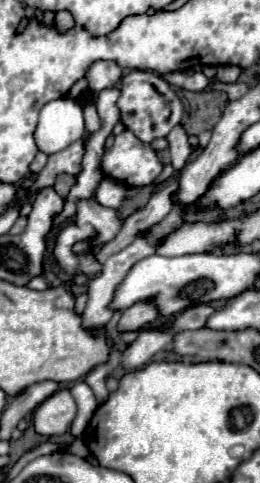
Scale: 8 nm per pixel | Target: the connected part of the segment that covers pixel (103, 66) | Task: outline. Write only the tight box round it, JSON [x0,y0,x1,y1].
[86,61,122,93]

